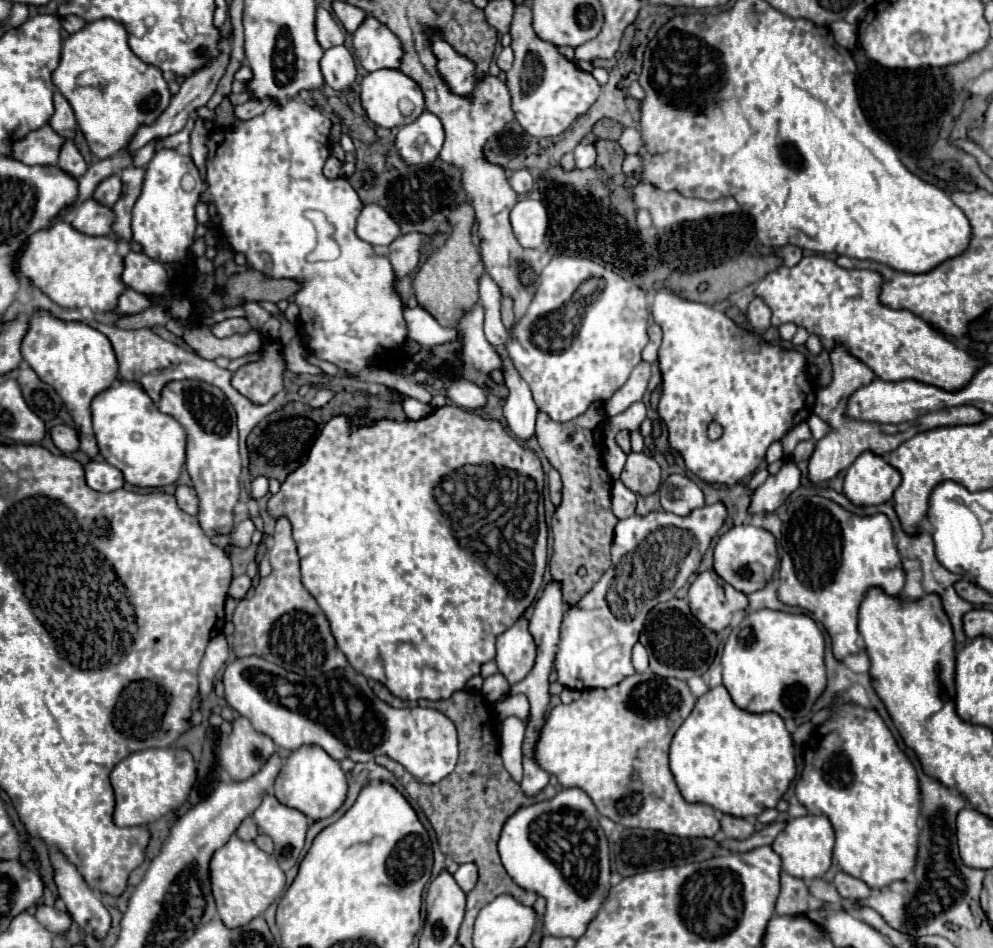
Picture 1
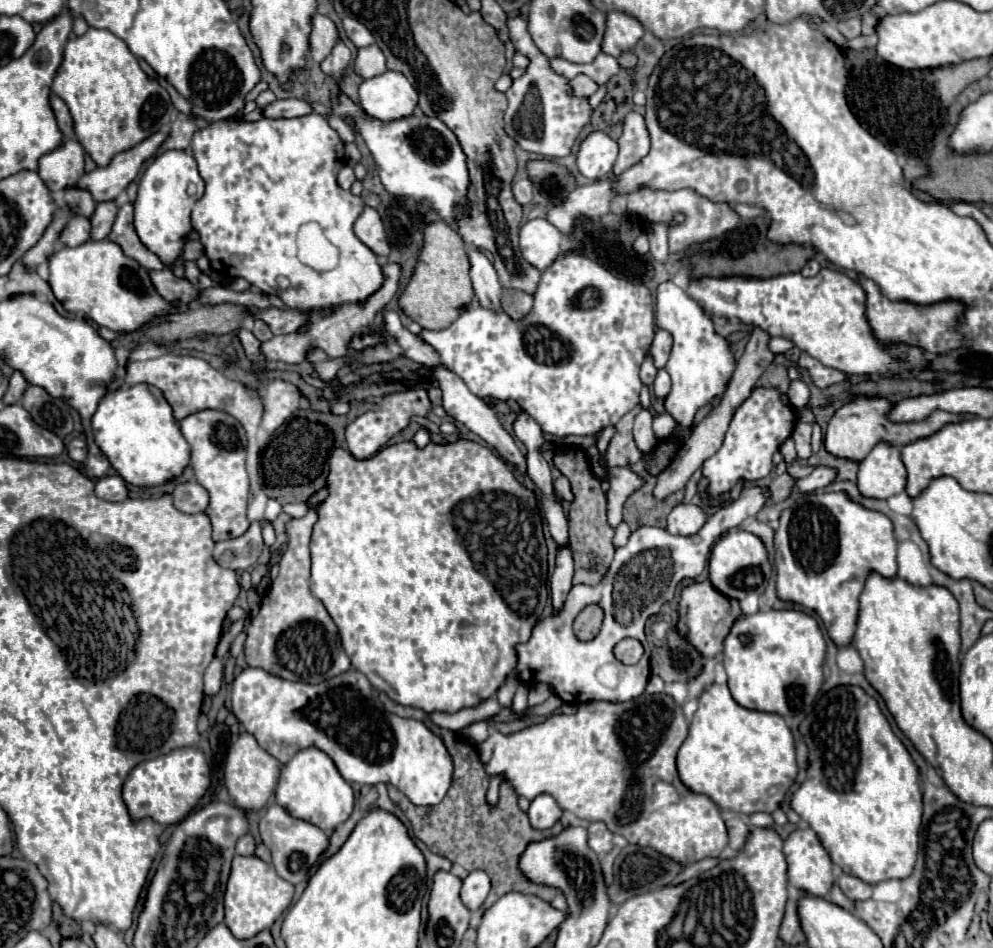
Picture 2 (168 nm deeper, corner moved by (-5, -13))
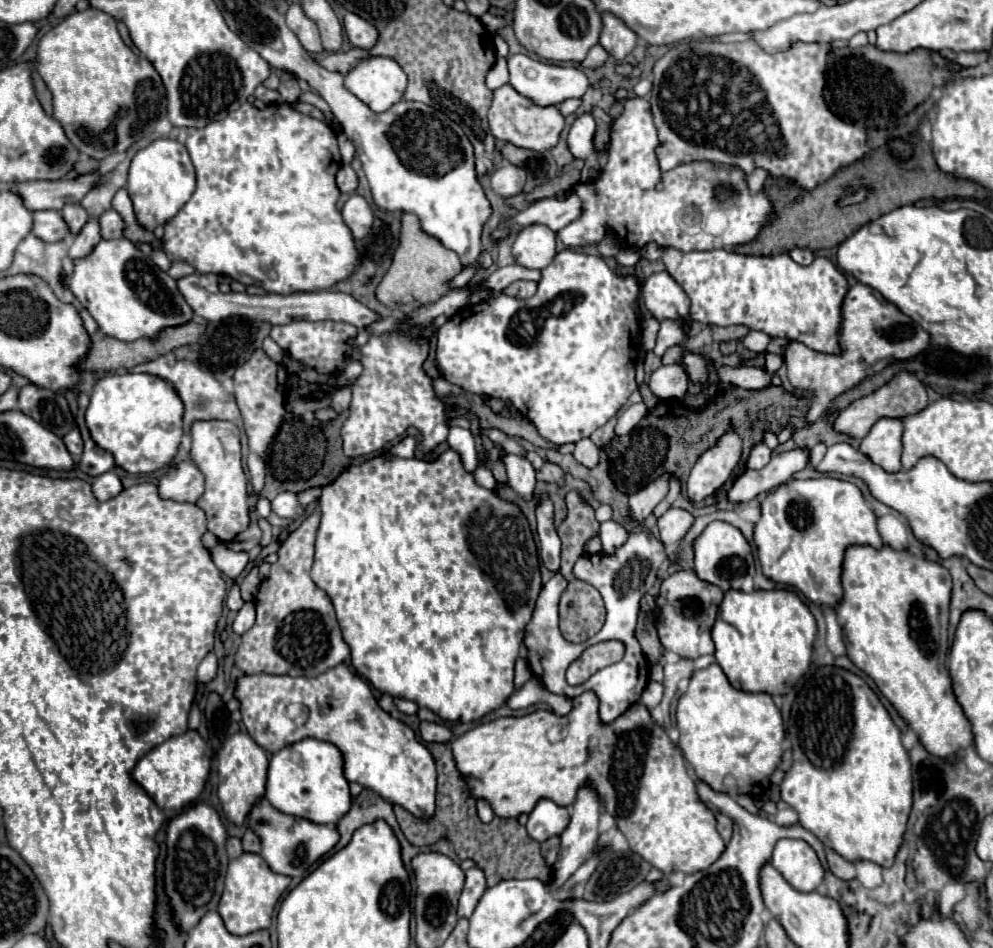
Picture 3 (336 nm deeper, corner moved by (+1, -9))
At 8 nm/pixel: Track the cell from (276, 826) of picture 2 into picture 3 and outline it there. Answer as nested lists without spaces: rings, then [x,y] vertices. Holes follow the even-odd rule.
[[[260,799],[254,805],[254,809],[248,815],[248,825],[260,837],[262,841],[260,855],[270,865],[270,869],[274,873],[288,877],[304,877],[308,869],[338,843],[338,831],[334,825],[318,825],[302,817],[280,813],[266,799]]]

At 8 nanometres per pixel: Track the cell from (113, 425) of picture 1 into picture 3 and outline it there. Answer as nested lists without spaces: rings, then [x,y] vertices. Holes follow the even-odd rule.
[[[146,373],[104,375],[92,389],[86,425],[98,447],[110,451],[126,473],[152,473],[166,467],[182,441],[182,401],[160,377]]]

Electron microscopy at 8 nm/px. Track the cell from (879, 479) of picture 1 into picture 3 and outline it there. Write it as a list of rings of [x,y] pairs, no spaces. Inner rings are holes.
[[[878,419],[870,433],[860,441],[860,451],[886,473],[898,473],[902,469],[900,437],[902,437],[900,419]]]

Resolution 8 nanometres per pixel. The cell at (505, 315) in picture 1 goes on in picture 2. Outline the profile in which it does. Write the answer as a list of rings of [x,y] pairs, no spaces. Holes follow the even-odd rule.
[[[502,289],[502,309],[512,317],[520,319],[532,309],[532,295],[518,289]]]

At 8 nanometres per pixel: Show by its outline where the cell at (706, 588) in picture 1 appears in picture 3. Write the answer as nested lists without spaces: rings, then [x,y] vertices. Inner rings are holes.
[[[676,571],[670,575],[662,587],[660,595],[656,599],[658,605],[658,637],[660,643],[666,651],[678,653],[686,659],[698,659],[702,655],[712,655],[714,653],[714,643],[710,637],[712,625],[718,615],[718,607],[722,601],[724,593],[716,585],[706,585],[706,581],[698,579],[694,571]]]

